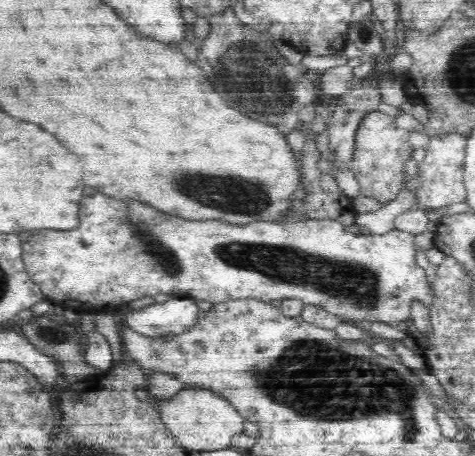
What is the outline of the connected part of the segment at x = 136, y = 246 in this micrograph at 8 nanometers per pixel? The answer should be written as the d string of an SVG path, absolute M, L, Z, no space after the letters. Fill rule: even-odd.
M95 192L81 198L77 228L41 229L25 244L22 242L21 256L28 275L41 288L46 301L79 312L163 292L193 296L214 306L247 298L265 303L298 299L305 305L317 304L335 313L340 321L376 321L396 327L400 322L410 321L410 312L416 304L429 309L439 300L434 282L429 282L425 269L414 261L416 250L412 246L412 237L413 234L397 229L380 235L349 234L339 221L329 220L281 222L254 219L245 224L233 224L220 218L187 220L135 198L117 200Z

